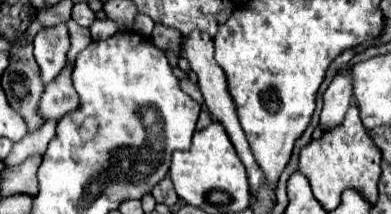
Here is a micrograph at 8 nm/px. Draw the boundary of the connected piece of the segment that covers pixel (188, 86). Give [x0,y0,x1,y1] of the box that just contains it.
[180,78,204,104]

